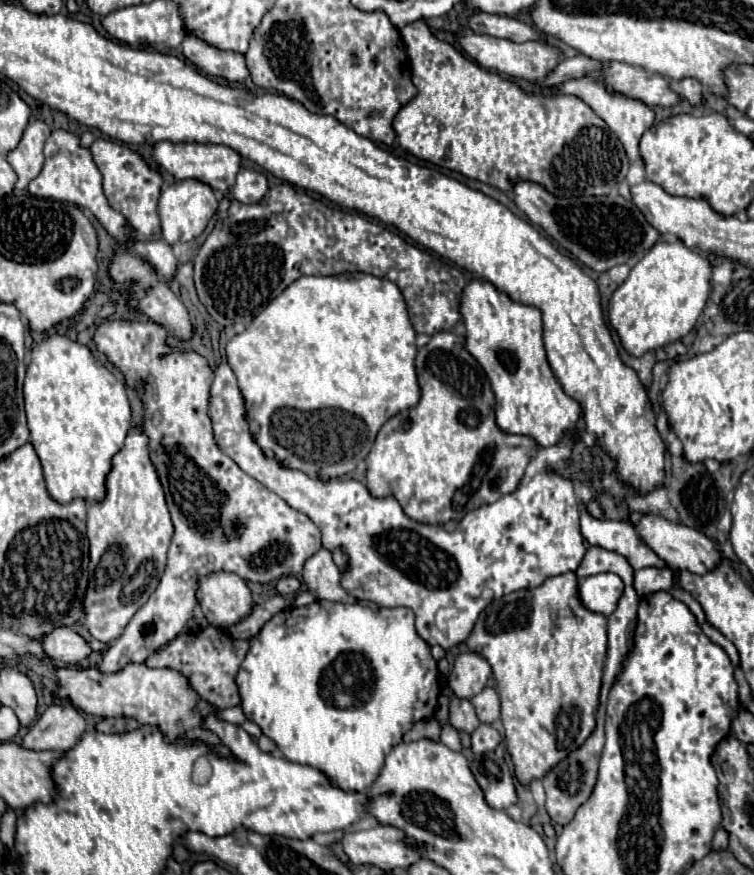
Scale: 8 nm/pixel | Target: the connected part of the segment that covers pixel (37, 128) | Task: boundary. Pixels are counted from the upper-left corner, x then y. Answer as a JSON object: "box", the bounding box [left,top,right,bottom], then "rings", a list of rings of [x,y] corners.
{"box":[7,119,51,189],"rings":[[[31,119],[19,145],[7,155],[13,171],[17,173],[17,189],[25,189],[43,169],[43,145],[51,135],[51,127],[39,119]]]}

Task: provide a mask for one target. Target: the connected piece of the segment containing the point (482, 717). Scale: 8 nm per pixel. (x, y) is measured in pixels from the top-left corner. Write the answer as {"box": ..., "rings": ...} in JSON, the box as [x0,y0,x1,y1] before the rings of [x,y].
{"box":[471,687,499,723],"rings":[[[485,687],[479,695],[471,699],[471,703],[475,705],[475,711],[481,723],[493,723],[499,717],[499,697],[495,689]]]}

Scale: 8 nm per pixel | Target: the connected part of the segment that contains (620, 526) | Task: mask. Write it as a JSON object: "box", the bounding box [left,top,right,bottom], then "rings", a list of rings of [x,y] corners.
{"box":[581,513,665,569],"rings":[[[589,513],[581,515],[581,535],[591,543],[609,551],[617,551],[631,563],[633,569],[665,567],[665,563],[641,543],[637,531],[627,521],[593,519]]]}

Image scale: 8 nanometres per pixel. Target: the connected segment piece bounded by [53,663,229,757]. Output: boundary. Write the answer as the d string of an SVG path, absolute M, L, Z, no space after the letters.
M127 663L115 673L103 673L99 667L53 667L55 673L55 699L71 701L77 709L95 717L135 717L141 725L157 725L169 741L187 735L189 739L205 741L213 751L227 757L229 751L219 739L199 729L199 719L213 713L213 707L205 703L187 683L187 679L173 669L149 669L143 663Z

